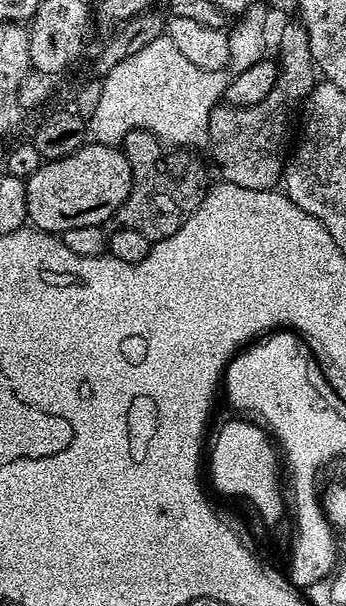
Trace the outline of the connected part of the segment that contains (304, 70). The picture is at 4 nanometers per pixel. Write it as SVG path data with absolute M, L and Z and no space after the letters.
M292 18L287 21L279 32L277 44L279 56L276 55L277 80L269 94L251 107L233 107L231 104L221 102L213 106L209 116L209 150L222 174L222 181L227 184L244 187L249 190L272 191L282 179L283 167L289 154L291 130L295 114L302 104L310 97L317 83L317 69L309 48L308 31L302 21Z

